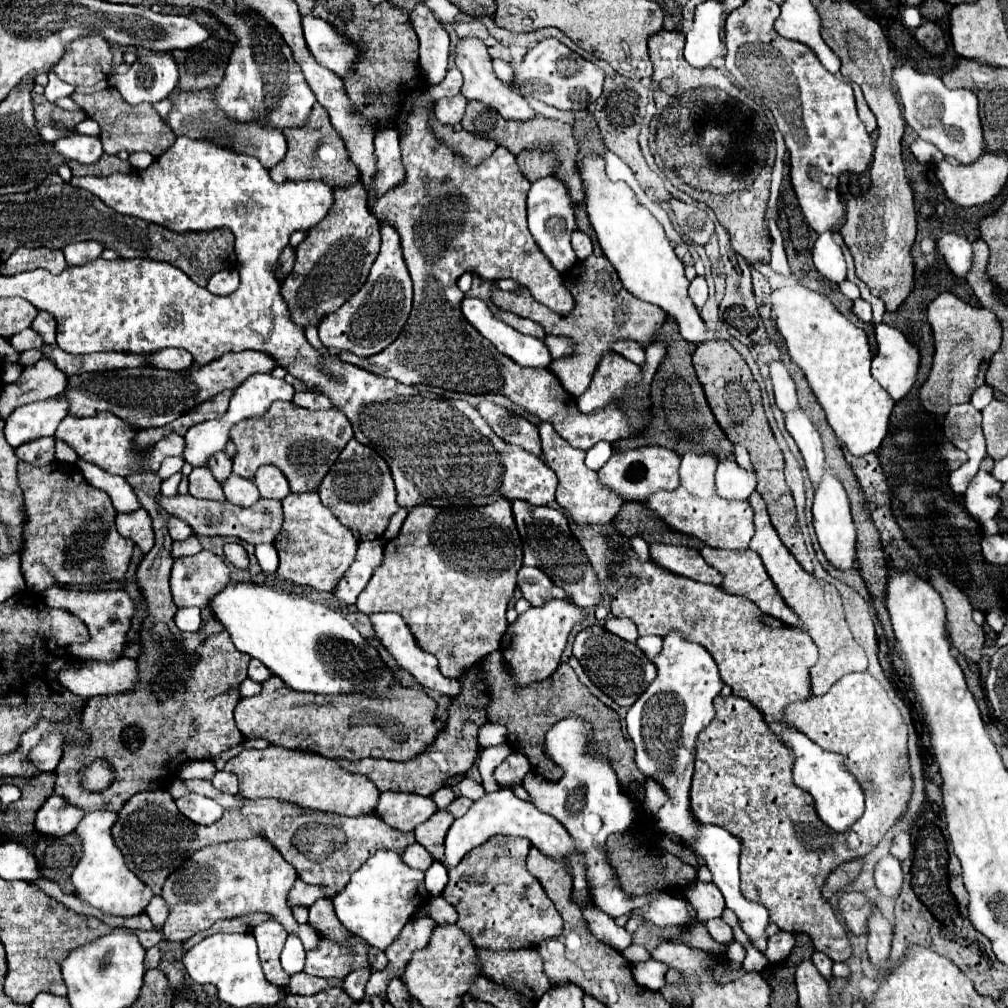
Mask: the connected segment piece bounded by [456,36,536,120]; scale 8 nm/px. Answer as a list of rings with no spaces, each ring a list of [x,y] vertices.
[[[464,36],[456,42],[456,66],[458,70],[462,72],[464,76],[464,96],[468,100],[480,100],[480,102],[486,102],[486,106],[492,106],[496,108],[502,118],[510,118],[510,120],[530,120],[536,116],[536,112],[528,106],[528,102],[512,92],[512,86],[502,82],[494,70],[492,70],[492,58],[484,46],[484,42],[480,38],[474,38],[474,36]]]

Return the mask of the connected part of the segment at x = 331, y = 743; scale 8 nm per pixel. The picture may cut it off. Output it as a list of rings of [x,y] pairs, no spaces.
[[[272,676],[262,684],[262,692],[252,698],[242,698],[236,706],[236,724],[244,738],[264,738],[270,744],[280,744],[294,750],[318,752],[326,758],[346,758],[358,762],[362,758],[386,758],[386,760],[412,760],[422,754],[438,736],[436,726],[436,702],[418,688],[404,688],[394,684],[384,696],[376,694],[340,694],[322,696],[310,692],[296,692],[282,682],[282,678]]]

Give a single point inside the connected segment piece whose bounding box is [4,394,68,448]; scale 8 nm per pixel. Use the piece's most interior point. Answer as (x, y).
(31, 421)

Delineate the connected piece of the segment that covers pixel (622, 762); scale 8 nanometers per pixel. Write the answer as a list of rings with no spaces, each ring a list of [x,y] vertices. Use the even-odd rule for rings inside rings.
[[[494,652],[484,658],[482,676],[486,678],[484,680],[486,692],[490,694],[486,716],[492,722],[504,724],[508,728],[508,746],[528,756],[534,774],[540,774],[552,782],[558,782],[562,778],[562,768],[558,768],[550,760],[550,756],[544,752],[544,738],[546,738],[546,732],[556,722],[564,718],[582,718],[584,722],[592,726],[592,746],[594,750],[598,750],[610,760],[610,766],[618,776],[622,792],[628,794],[632,782],[644,782],[644,774],[638,770],[634,762],[634,742],[624,738],[622,728],[620,728],[620,716],[612,708],[602,704],[596,696],[592,696],[590,690],[578,680],[578,676],[568,664],[560,664],[554,676],[550,676],[546,682],[532,684],[526,688],[512,688],[512,680],[510,680],[504,660],[500,652]]]

